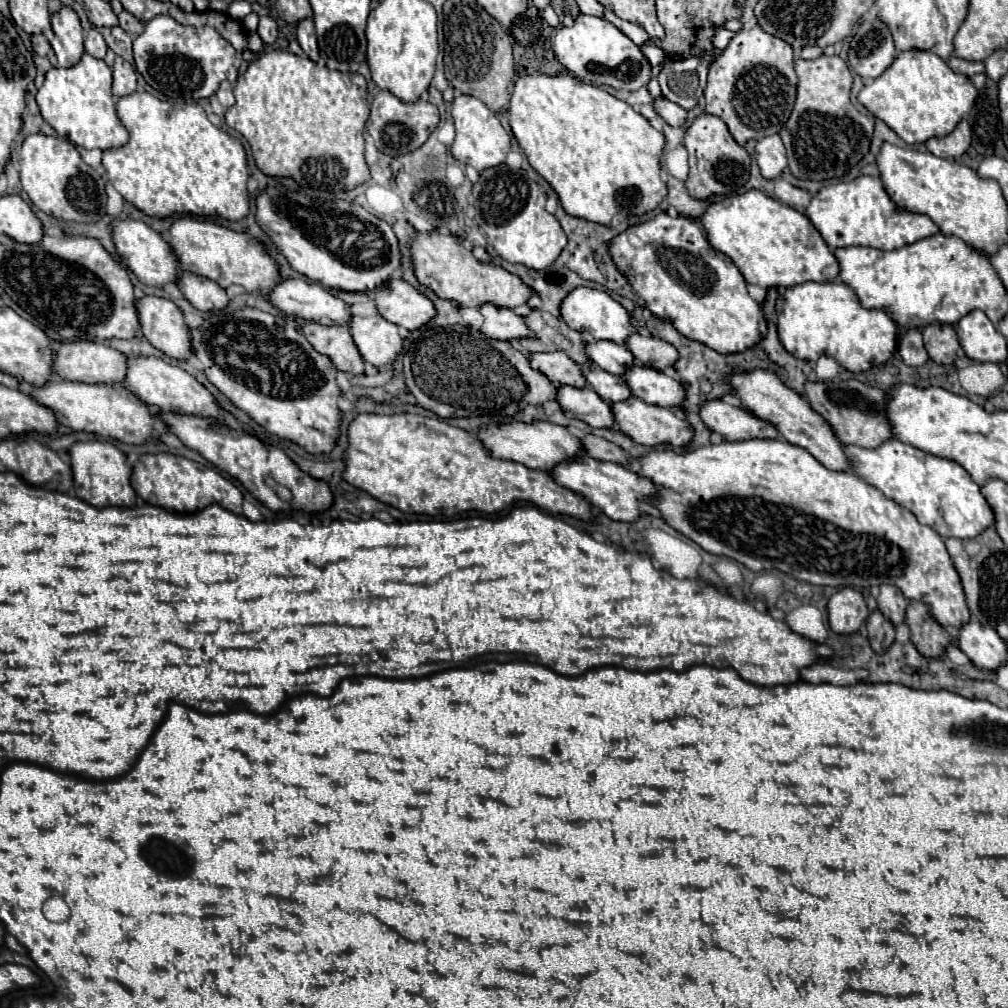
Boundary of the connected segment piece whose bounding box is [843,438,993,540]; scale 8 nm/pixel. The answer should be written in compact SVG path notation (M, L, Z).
M893 438L885 440L877 448L861 448L847 444L843 446L843 450L849 460L851 472L881 490L899 506L907 508L911 514L917 516L921 524L931 526L943 538L975 538L981 530L993 524L993 510L985 506L985 498L981 498L979 486L953 460L937 458Z

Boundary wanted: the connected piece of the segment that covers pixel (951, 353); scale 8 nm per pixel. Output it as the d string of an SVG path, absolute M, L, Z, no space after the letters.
M931 324L923 328L923 342L927 342L929 358L937 364L953 364L959 350L955 328L949 324Z

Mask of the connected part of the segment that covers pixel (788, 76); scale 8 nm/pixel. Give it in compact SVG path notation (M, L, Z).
M761 26L741 28L729 46L711 62L705 86L705 112L719 116L735 142L745 146L747 140L777 134L787 122L795 104L797 76L793 70L793 48L767 34Z

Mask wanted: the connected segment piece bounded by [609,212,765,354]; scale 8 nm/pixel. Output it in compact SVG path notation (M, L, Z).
M661 212L653 220L629 226L625 232L617 234L609 244L609 254L617 270L627 276L633 292L645 300L649 312L659 320L669 320L683 336L697 340L721 354L731 354L747 350L753 346L753 342L761 340L761 334L765 334L761 306L747 294L747 284L737 266L729 262L725 254L709 246L699 218L671 218L667 212Z

